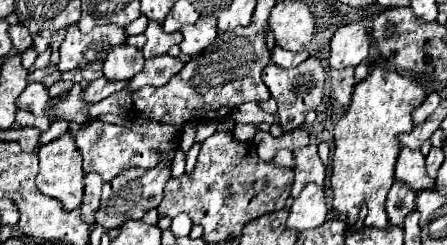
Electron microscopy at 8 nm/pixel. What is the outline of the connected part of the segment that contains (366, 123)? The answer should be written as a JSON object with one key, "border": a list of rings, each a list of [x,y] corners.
{"border":[[[373,68],[365,80],[355,86],[353,100],[341,120],[335,124],[333,140],[333,208],[339,214],[347,214],[347,224],[357,222],[361,204],[367,204],[369,214],[365,224],[375,228],[387,228],[385,198],[395,180],[395,162],[399,156],[399,134],[413,128],[411,112],[425,100],[427,88],[407,76],[387,68]]]}

